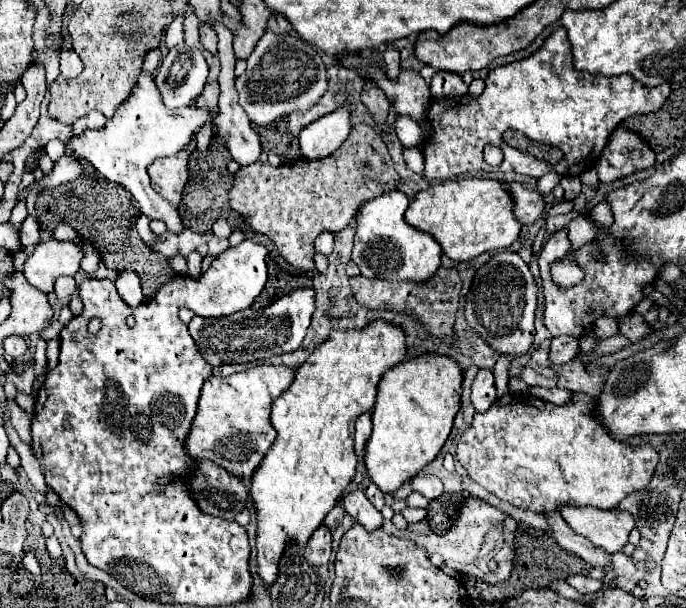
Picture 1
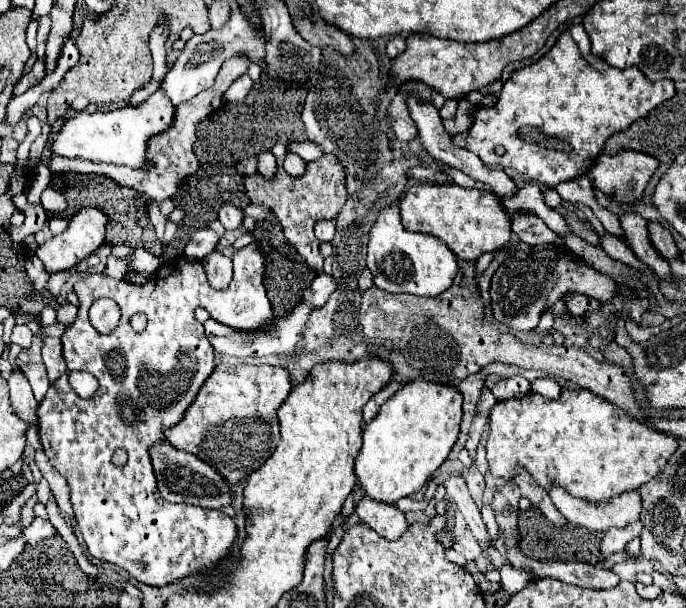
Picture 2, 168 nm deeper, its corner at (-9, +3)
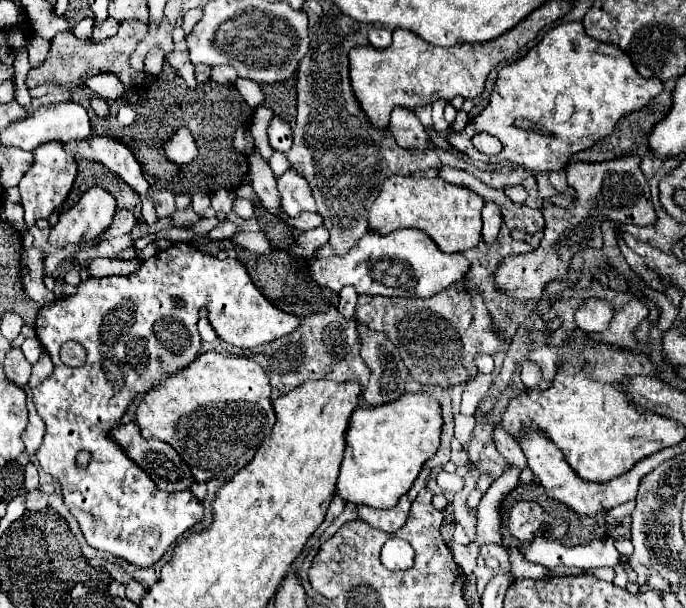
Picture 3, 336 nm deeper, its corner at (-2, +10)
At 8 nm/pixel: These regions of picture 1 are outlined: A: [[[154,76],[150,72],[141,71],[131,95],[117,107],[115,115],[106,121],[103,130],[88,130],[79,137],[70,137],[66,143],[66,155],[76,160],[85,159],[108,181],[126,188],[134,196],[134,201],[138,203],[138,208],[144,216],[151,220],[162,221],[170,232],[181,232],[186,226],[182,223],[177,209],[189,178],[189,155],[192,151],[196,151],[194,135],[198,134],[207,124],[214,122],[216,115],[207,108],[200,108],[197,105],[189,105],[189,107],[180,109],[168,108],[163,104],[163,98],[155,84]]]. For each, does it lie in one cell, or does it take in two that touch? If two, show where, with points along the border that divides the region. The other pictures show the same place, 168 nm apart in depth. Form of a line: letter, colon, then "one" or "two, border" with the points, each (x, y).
A: two, border (193, 138), (174, 155), (158, 157), (146, 168), (146, 177), (149, 184), (176, 209)

